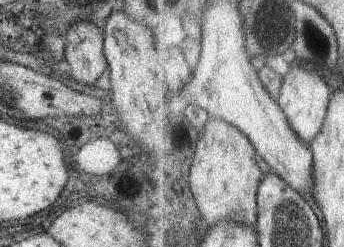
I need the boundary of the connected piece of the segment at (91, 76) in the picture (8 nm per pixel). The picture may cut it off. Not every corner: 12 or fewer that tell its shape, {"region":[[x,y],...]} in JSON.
{"region":[[83,20],[64,34],[78,84],[94,87],[107,68],[104,29]]}

